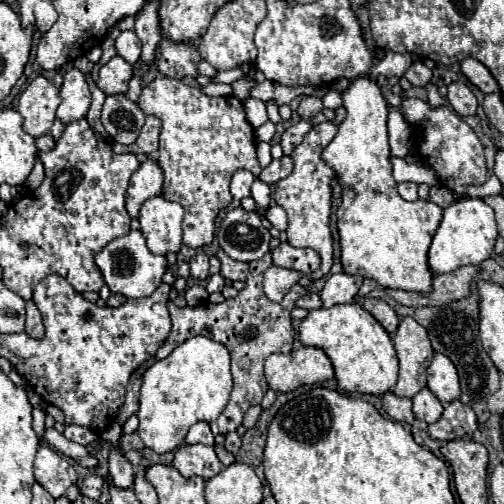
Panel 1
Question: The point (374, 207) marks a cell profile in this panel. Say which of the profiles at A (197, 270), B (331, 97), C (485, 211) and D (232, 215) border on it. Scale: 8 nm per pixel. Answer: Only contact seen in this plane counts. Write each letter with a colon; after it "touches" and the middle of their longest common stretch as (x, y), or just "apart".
A: apart
B: touches (342, 98)
C: touches (431, 242)
D: apart

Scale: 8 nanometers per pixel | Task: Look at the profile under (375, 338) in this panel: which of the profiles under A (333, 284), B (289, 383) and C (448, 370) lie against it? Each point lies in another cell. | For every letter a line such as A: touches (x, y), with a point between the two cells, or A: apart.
A: touches (337, 304)
B: touches (325, 355)
C: apart

